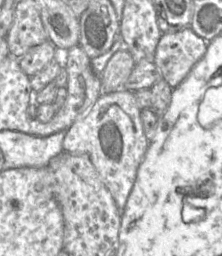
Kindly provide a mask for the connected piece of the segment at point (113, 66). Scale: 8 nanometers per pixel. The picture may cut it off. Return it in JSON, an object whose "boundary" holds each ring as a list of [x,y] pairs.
{"boundary":[[[118,50],[101,73],[101,94],[124,90],[123,86],[136,63],[128,50]]]}

